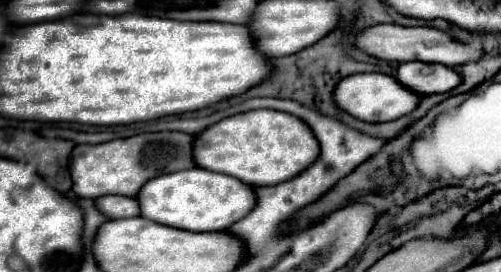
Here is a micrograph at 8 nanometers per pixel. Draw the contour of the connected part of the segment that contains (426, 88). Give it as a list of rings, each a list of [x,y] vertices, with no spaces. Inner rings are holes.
[[[423,61],[401,63],[397,69],[397,79],[399,83],[403,83],[405,87],[413,89],[419,95],[445,93],[455,89],[463,81],[463,77],[455,73],[451,67]]]

